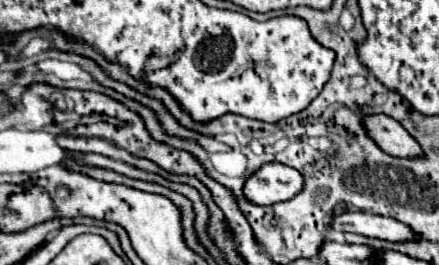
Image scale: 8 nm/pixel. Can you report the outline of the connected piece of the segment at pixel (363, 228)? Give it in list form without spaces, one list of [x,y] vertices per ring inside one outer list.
[[[345,212],[333,220],[333,228],[339,232],[355,232],[369,238],[381,238],[389,242],[409,242],[419,240],[417,232],[413,232],[407,224],[399,220],[367,214],[367,212]]]

